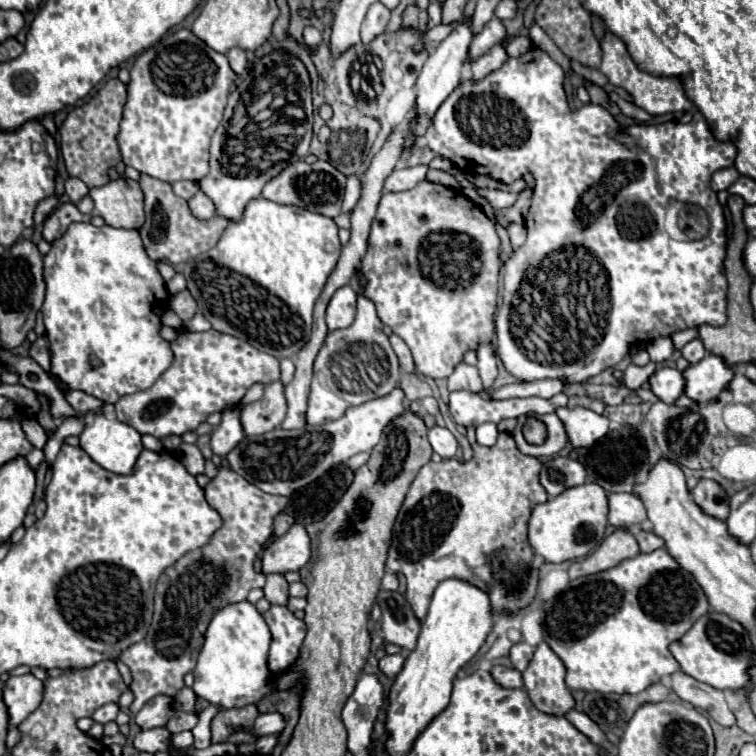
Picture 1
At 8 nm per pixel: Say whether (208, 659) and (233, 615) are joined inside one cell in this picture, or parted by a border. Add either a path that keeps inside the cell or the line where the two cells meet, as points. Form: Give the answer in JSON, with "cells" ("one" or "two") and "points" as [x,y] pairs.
{"cells":"one","points":[[217,628]]}

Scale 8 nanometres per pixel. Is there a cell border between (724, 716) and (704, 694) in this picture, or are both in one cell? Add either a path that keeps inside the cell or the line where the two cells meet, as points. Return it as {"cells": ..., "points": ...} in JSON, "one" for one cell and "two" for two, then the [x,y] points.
{"cells":"one","points":[[716,702]]}

